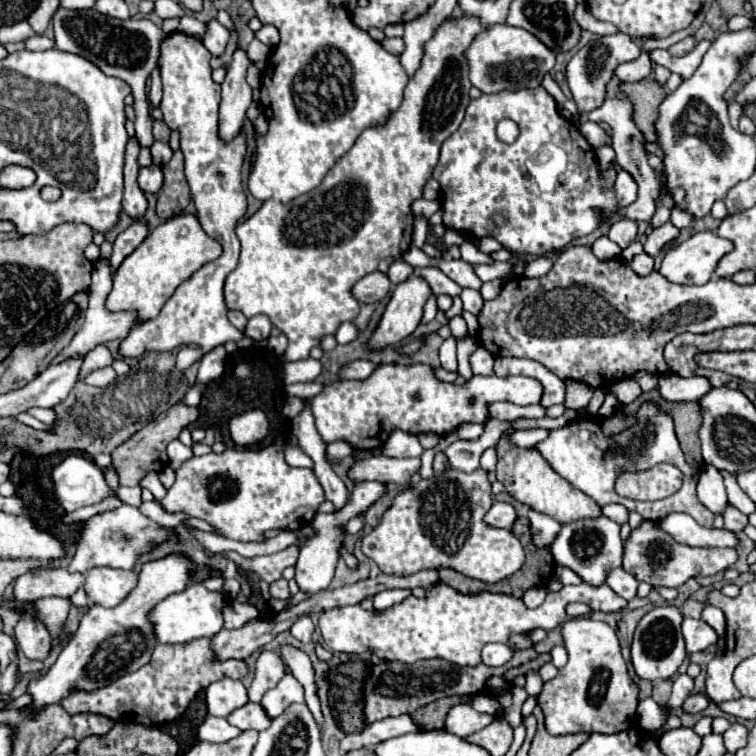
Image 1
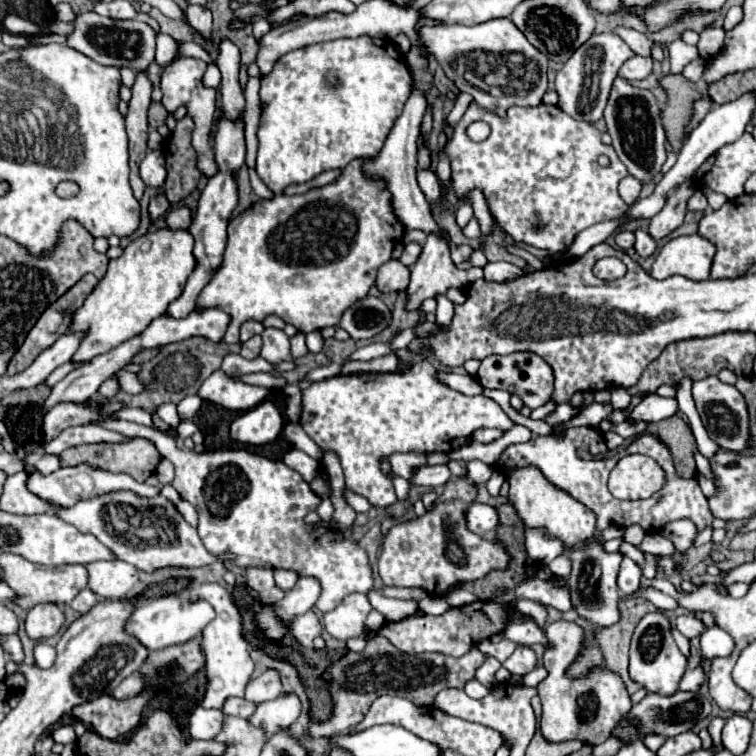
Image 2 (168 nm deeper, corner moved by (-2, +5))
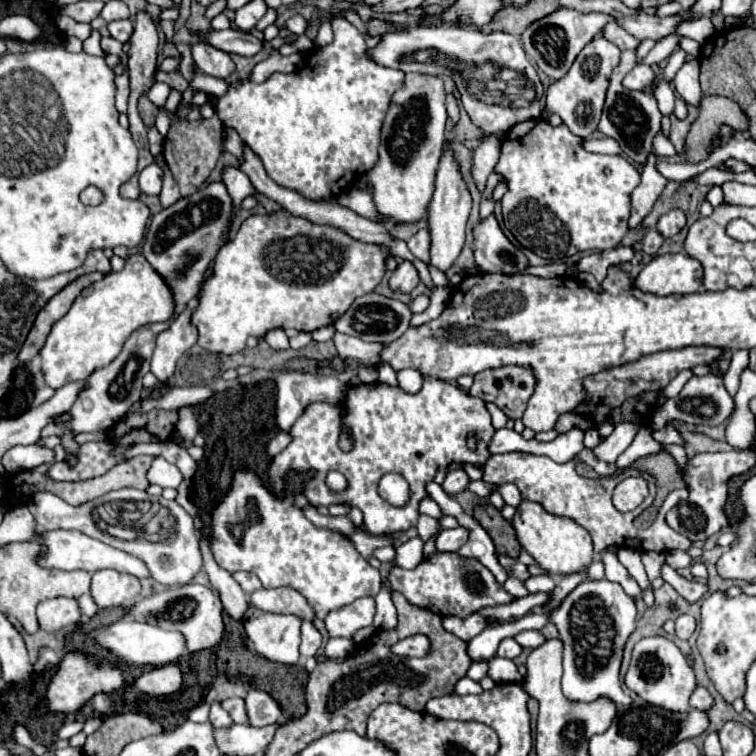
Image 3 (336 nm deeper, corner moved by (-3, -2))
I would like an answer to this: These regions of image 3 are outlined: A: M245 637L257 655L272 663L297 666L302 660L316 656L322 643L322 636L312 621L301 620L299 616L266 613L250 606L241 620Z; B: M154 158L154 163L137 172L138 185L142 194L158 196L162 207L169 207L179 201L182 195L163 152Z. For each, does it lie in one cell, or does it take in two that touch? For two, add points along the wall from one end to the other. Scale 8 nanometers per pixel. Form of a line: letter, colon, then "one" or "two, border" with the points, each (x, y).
A: two, border (302, 620), (299, 626), (299, 653), (301, 660)
B: two, border (154, 162), (162, 169), (161, 190), (158, 196)

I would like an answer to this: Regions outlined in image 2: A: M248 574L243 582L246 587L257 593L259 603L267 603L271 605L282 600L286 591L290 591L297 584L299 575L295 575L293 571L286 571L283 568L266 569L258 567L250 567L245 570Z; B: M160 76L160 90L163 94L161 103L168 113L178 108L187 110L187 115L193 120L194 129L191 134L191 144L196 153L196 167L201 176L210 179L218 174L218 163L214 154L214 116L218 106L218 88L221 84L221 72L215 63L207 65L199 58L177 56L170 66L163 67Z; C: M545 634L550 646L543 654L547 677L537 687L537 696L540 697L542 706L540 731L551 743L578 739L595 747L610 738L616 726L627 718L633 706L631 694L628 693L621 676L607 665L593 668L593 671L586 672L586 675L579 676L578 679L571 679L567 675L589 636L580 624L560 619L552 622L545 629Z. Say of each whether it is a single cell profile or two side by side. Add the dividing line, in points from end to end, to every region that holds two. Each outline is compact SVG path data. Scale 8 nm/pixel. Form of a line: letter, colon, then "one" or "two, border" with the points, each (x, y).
A: two, border (273, 569), (274, 582), (285, 591)
B: two, border (207, 65), (202, 76), (202, 82), (206, 86), (215, 88)
C: one

